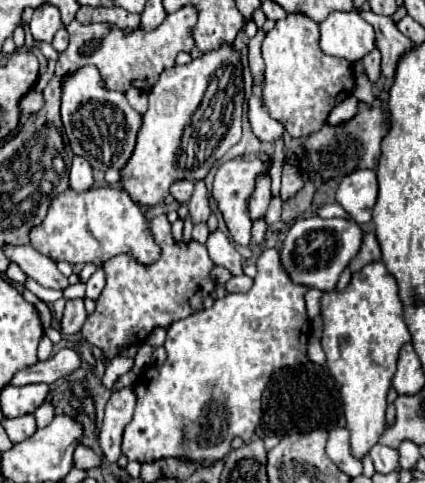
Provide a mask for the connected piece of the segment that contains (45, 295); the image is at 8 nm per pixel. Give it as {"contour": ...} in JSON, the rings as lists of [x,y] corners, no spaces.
{"contour":[[[27,277],[24,286],[45,303],[53,303],[57,299],[63,297],[62,291],[44,288],[41,285],[39,285],[35,280],[29,277]]]}

